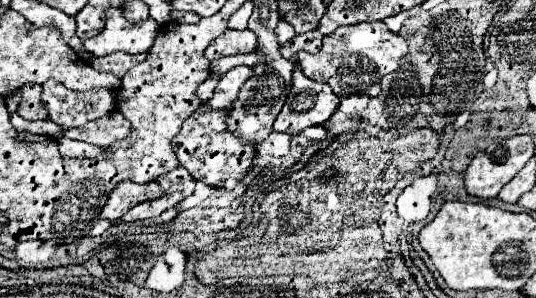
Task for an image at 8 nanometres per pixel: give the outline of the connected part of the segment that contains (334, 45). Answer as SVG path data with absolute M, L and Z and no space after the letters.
M368 22L368 24L354 24L342 26L334 34L324 36L324 44L318 54L298 52L296 60L304 72L304 76L326 82L332 86L334 94L340 98L352 94L366 94L378 96L380 94L380 80L400 68L402 58L408 54L408 40L390 32L384 22Z

